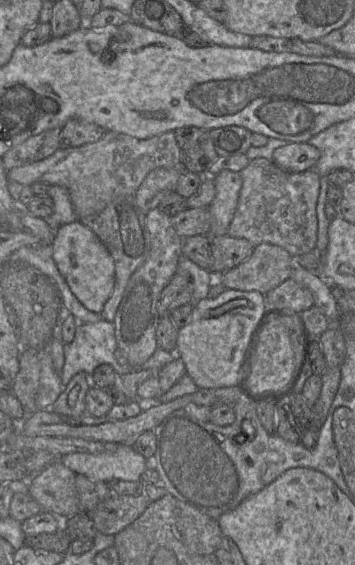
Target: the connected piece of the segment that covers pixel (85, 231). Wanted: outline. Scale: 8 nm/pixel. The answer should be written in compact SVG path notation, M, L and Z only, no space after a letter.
M80 220L59 226L51 246L53 259L74 295L87 309L101 314L115 283L115 264L106 246Z

